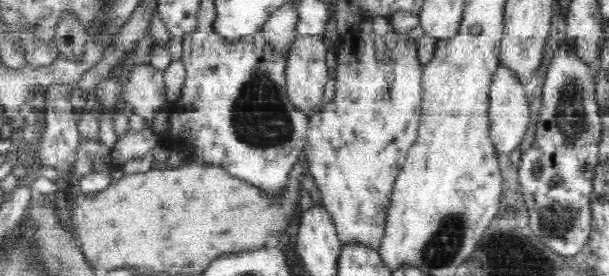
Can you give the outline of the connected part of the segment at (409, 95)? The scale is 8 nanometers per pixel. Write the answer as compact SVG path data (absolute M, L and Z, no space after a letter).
M393 28L385 35L377 35L373 32L365 35L360 30L341 31L338 40L340 41L340 46L337 49L338 53L336 53L335 98L324 104L322 110L310 118L310 131L307 131L307 143L304 151L305 156L307 156L309 172L311 172L315 180L317 189L321 191L322 205L331 214L339 239L343 244L363 244L377 251L381 241L383 241L386 213L390 204L393 186L399 173L401 173L401 167L405 163L407 152L415 144L418 135L421 115L421 77L424 65L417 56L416 38L409 37L407 33L399 34Z

